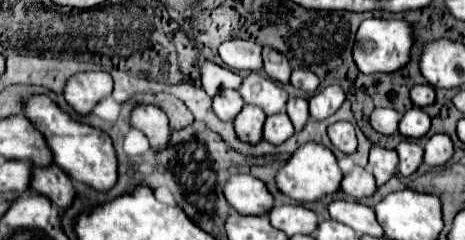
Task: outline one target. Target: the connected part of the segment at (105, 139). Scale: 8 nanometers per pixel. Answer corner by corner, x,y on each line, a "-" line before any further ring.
32,96
26,102
24,114
32,120
32,124
46,136
48,146
52,148
54,162
68,172
72,180
84,182
98,192
108,192
118,180
118,160
112,146
112,140
106,132
96,130
88,124
74,122
66,112
62,112
48,96

